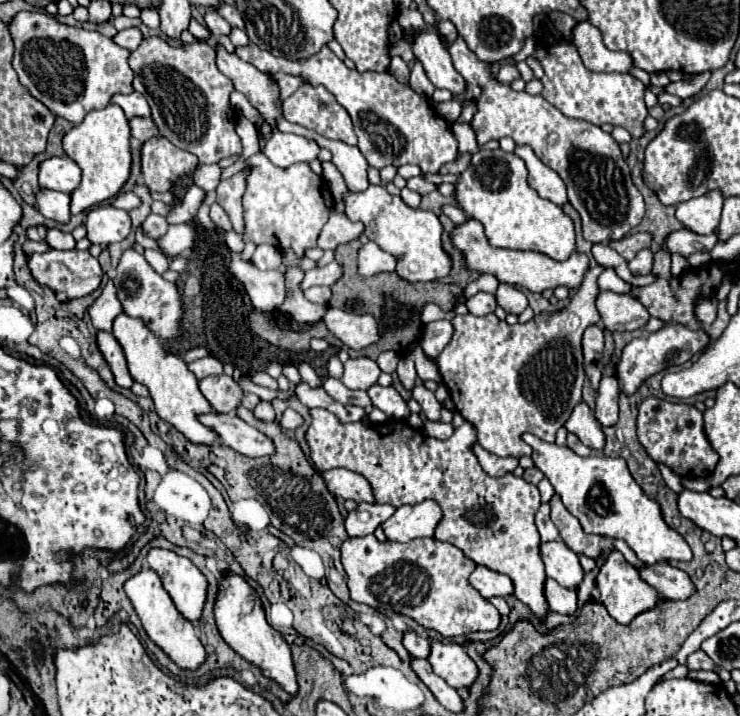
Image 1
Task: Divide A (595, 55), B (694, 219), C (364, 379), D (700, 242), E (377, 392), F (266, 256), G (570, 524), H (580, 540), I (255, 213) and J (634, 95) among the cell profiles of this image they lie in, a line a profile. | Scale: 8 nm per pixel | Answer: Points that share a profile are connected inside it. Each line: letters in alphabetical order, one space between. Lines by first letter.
A
B
C
D
E
F
G H
I
J

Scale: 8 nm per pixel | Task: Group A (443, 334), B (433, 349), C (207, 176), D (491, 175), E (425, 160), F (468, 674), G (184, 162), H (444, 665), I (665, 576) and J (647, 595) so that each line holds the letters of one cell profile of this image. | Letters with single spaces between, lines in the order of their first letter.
A B
C
D
E
F H
G
I
J

